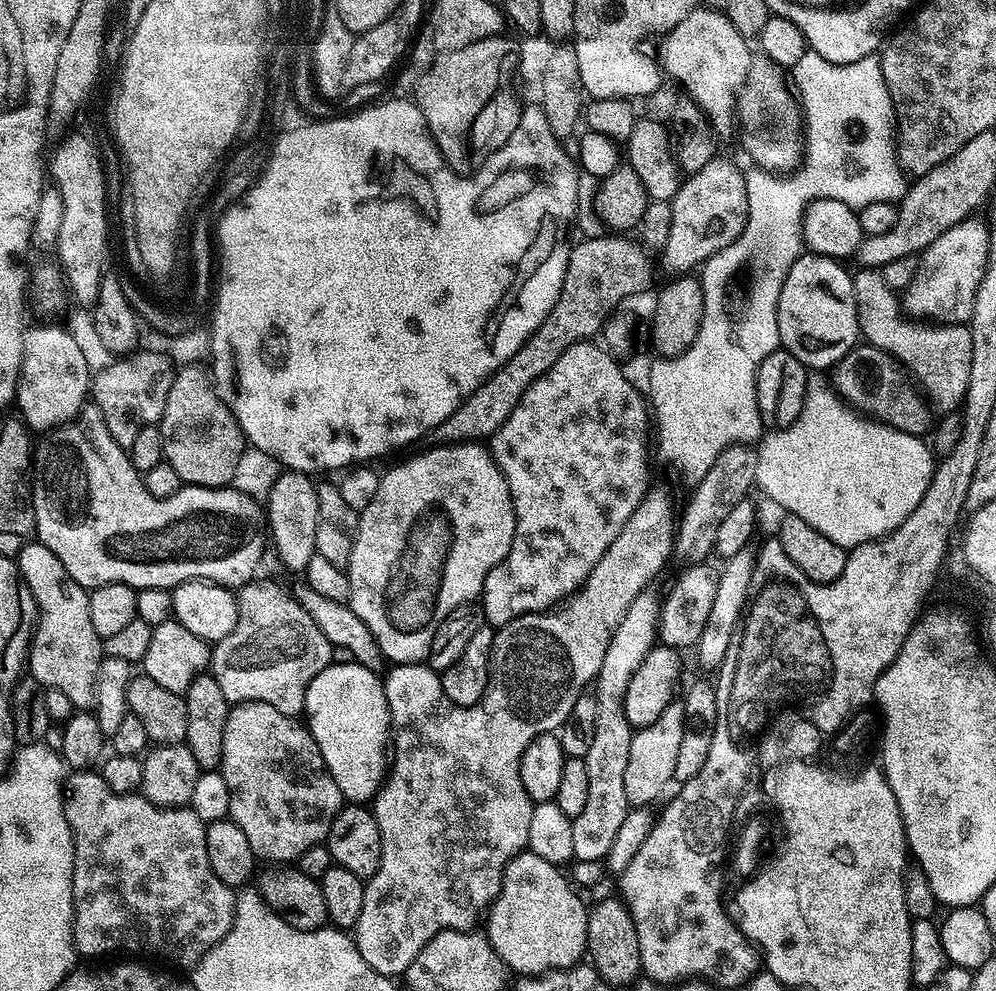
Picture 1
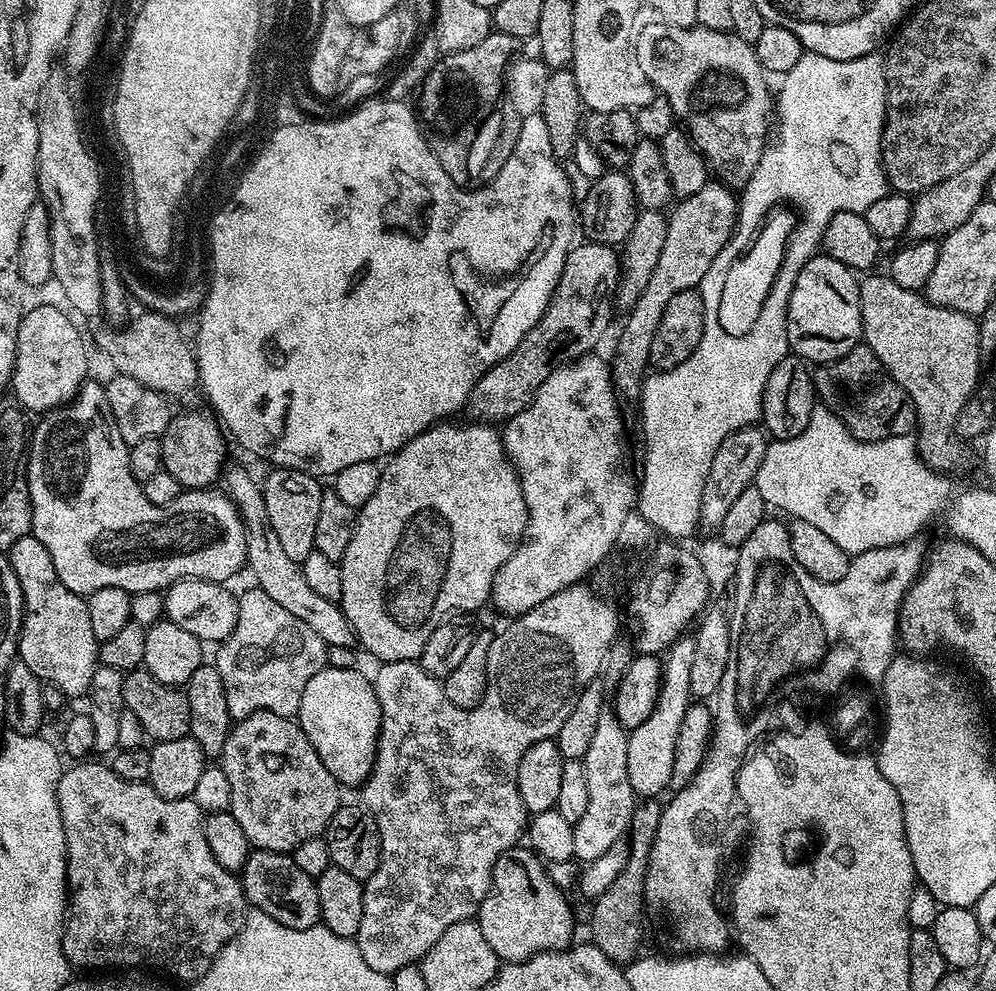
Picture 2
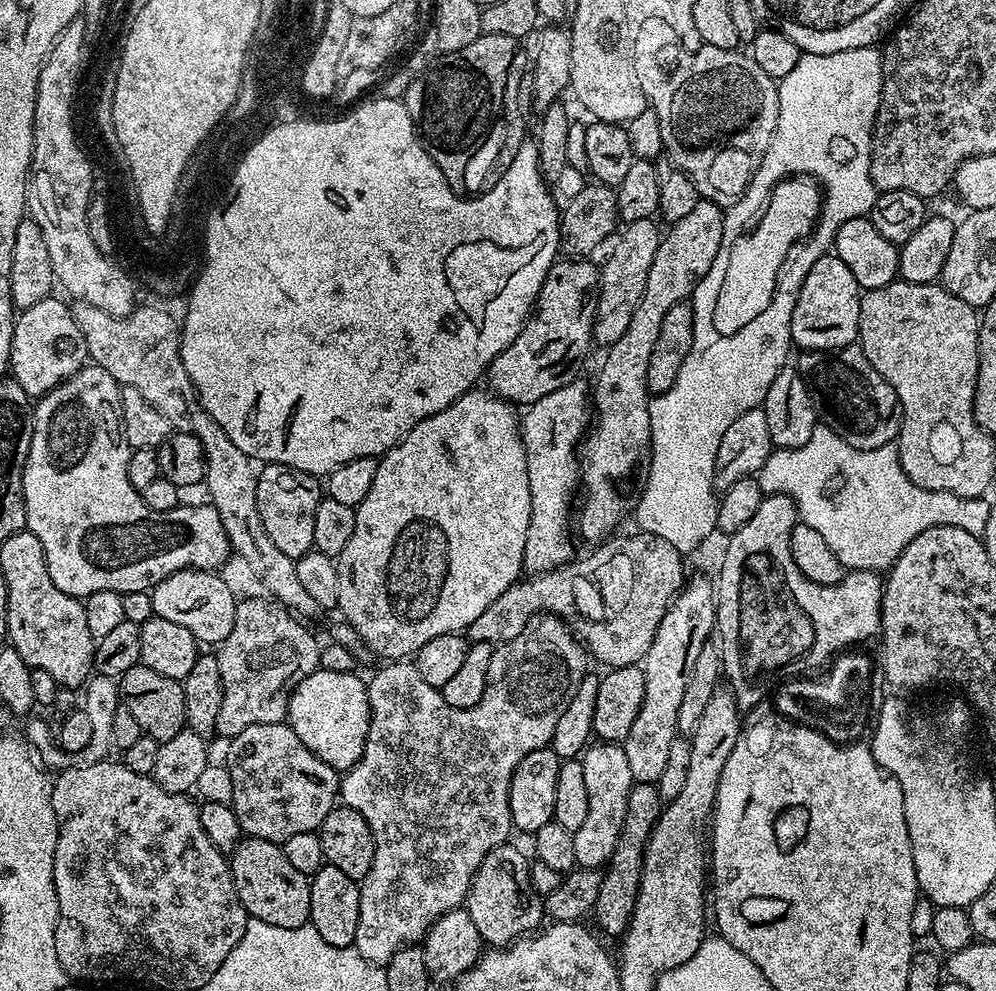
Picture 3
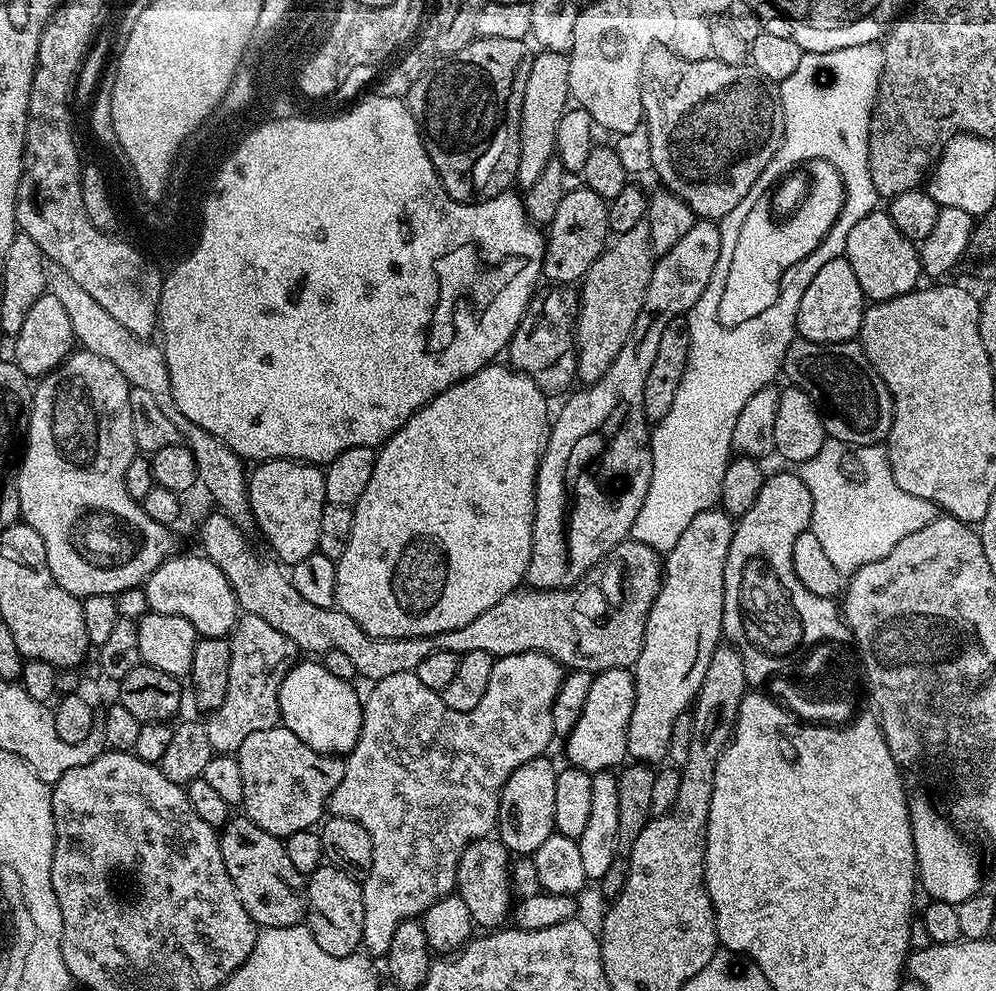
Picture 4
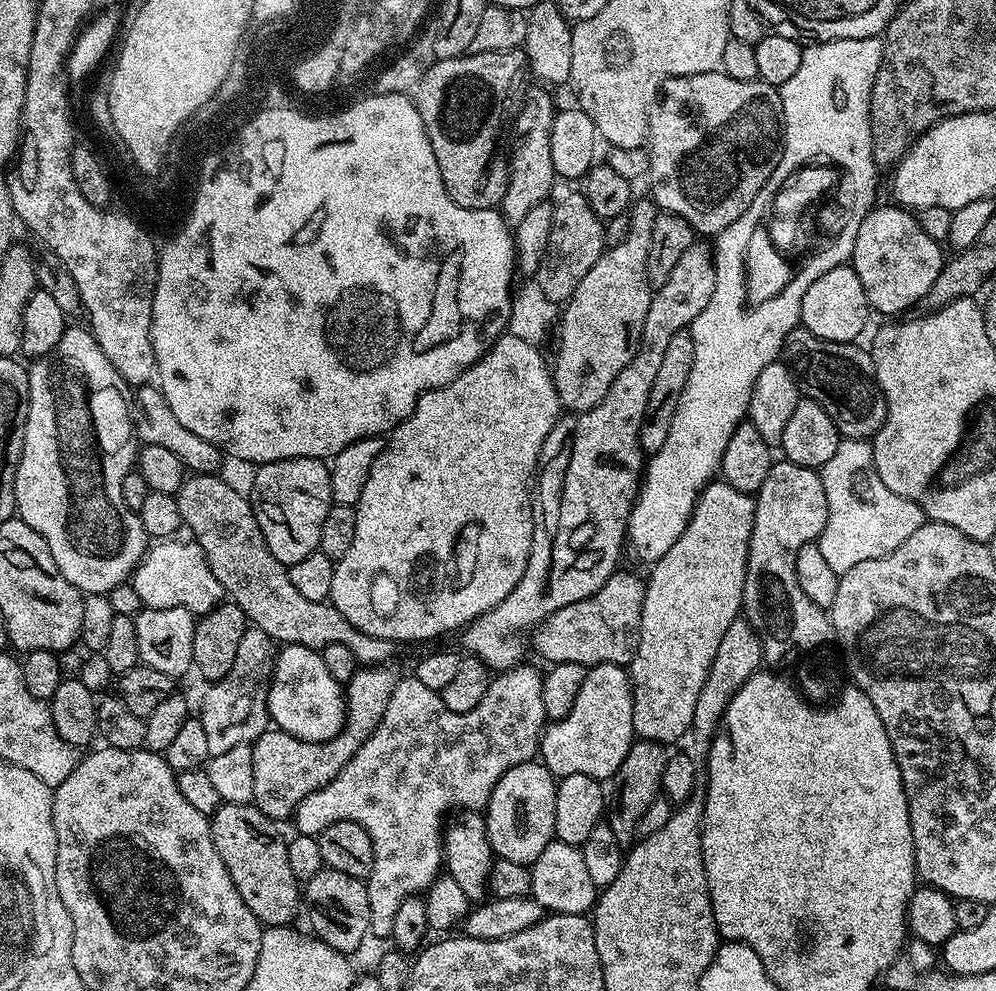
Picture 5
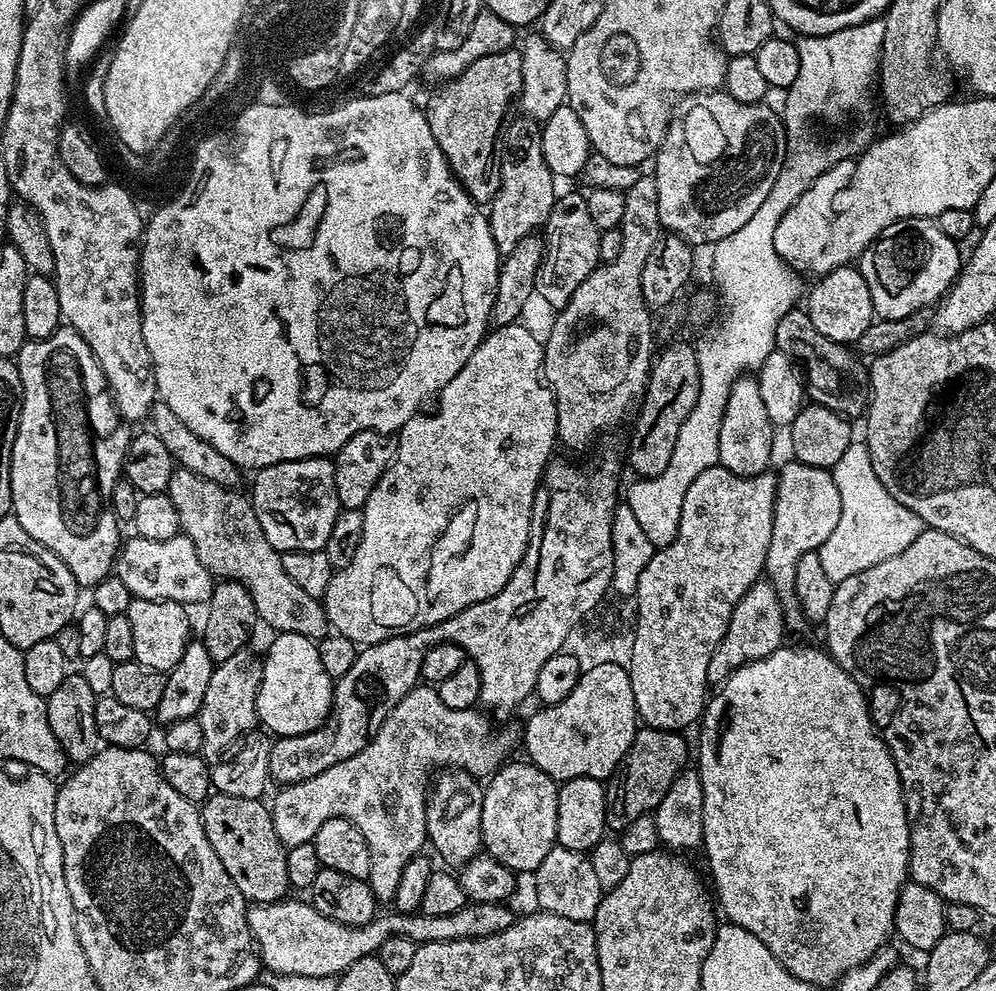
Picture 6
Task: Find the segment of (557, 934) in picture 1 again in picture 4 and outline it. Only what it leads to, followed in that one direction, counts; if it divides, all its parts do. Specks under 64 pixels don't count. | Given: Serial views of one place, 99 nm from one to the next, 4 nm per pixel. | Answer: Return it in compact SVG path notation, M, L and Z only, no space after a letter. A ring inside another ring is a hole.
M485 838L470 842L460 853L456 892L470 909L473 925L484 930L496 930L509 919L514 908L514 893L510 875L510 853L498 838Z

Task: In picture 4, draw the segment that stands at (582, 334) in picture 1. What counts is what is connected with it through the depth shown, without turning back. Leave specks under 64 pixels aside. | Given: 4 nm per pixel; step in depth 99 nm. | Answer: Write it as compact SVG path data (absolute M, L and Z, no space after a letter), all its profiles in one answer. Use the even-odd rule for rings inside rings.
M548 286L548 289L537 291L528 304L528 311L520 320L512 341L506 349L506 360L517 372L524 372L546 394L560 392L563 388L571 389L576 375L576 315L580 312L580 297L572 286Z

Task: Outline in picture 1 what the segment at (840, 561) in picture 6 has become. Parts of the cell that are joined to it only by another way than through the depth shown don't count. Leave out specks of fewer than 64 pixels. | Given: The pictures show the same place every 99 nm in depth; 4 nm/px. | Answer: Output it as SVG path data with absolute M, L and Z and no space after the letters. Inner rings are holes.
M809 383L802 414L788 428L769 431L759 441L755 449L755 487L761 488L774 503L781 504L785 513L810 522L814 530L851 550L857 544L887 536L922 502L922 494L930 486L934 455L921 437L899 432L861 414L829 385L828 388L824 384Z

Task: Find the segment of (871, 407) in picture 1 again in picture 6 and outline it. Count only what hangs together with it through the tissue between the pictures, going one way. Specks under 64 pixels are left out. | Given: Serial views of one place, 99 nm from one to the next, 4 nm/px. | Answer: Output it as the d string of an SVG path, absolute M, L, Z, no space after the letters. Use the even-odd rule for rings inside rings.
M797 306L782 314L776 331L775 351L795 360L806 373L806 396L811 403L821 404L845 418L865 415L870 399L870 372L863 364L865 361L849 345L818 334L803 307Z

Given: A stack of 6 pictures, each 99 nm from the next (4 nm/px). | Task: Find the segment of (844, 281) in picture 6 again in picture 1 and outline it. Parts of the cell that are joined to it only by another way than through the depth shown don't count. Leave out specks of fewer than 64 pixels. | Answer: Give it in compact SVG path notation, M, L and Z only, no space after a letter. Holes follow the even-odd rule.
M802 254L790 266L778 294L778 334L783 351L794 354L809 370L828 368L842 359L861 339L854 306L853 273L830 256Z

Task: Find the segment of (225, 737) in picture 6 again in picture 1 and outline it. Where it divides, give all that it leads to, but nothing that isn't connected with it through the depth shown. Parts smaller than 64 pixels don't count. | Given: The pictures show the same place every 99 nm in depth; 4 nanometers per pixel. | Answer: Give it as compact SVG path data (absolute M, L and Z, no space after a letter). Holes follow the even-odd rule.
M253 578L239 589L236 597L238 622L234 622L234 630L230 630L226 638L215 641L210 674L218 682L222 694L226 694L229 705L247 700L266 702L266 706L274 706L274 710L282 714L299 717L304 711L306 690L310 682L314 682L314 678L318 678L318 674L322 674L322 670L326 670L332 663L333 646L291 591L279 588L272 580L260 579Z

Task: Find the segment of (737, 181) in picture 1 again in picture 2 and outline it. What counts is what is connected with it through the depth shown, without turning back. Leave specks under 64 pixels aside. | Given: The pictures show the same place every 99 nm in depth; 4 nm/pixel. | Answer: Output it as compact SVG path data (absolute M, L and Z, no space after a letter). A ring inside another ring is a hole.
M709 182L702 186L702 190L698 190L698 194L683 197L677 203L680 205L671 209L666 246L662 246L658 266L654 266L654 274L650 274L650 282L646 282L642 298L638 298L633 308L627 309L625 316L628 317L616 340L616 353L610 359L612 382L621 397L636 398L640 395L649 367L650 342L654 342L654 330L658 330L658 322L662 322L662 310L666 310L666 302L670 302L674 294L682 294L682 290L700 285L706 270L710 270L710 262L718 258L733 232L737 231L738 196L732 192L735 191L723 182Z

